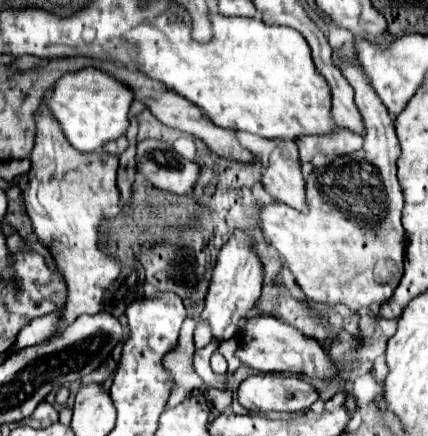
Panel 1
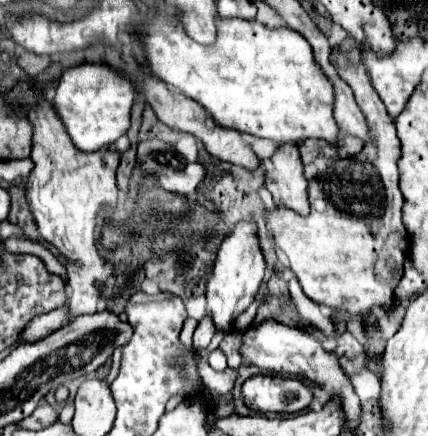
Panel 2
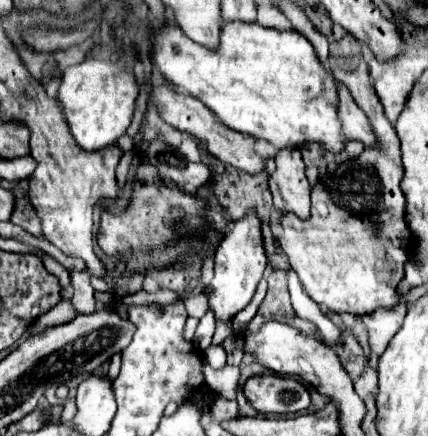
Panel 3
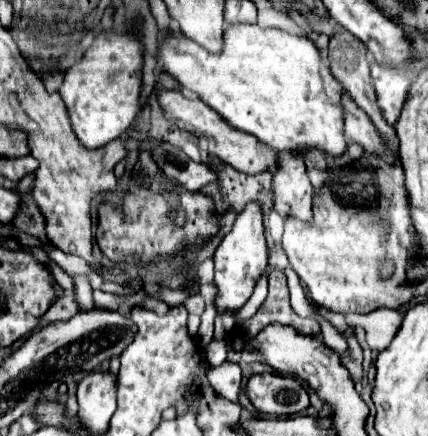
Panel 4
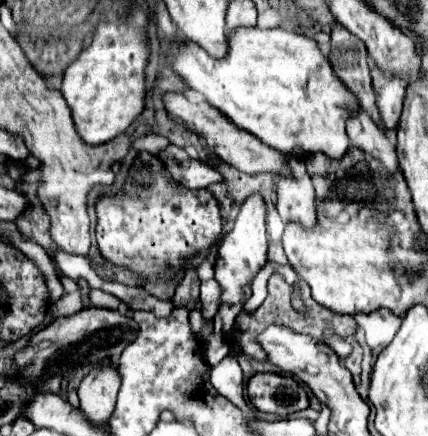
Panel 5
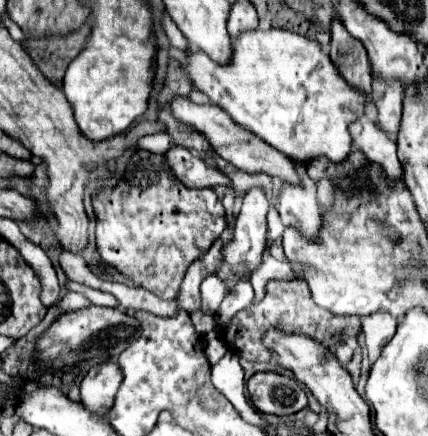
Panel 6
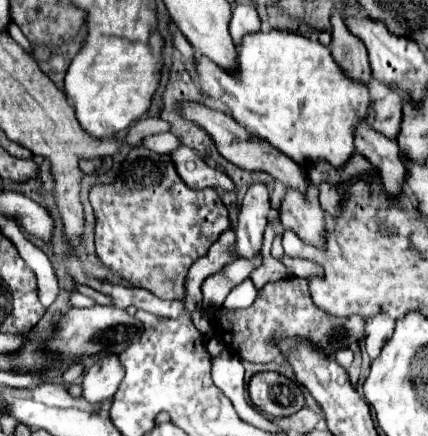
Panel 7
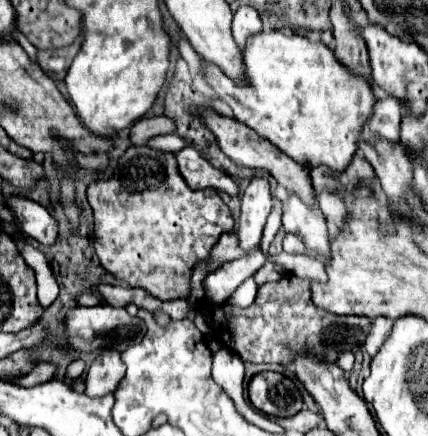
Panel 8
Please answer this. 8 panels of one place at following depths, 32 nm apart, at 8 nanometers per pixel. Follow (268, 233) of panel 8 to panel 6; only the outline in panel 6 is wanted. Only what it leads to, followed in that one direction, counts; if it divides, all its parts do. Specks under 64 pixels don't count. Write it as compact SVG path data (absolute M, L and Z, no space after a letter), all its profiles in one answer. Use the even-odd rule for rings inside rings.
M268 240L266 244L266 250L264 251L264 262L258 270L252 272L250 276L250 282L252 282L252 288L254 288L254 300L252 304L260 302L264 296L266 296L266 282L272 279L283 279L291 281L295 278L290 264L286 262L278 262L274 260L269 253L271 242Z

